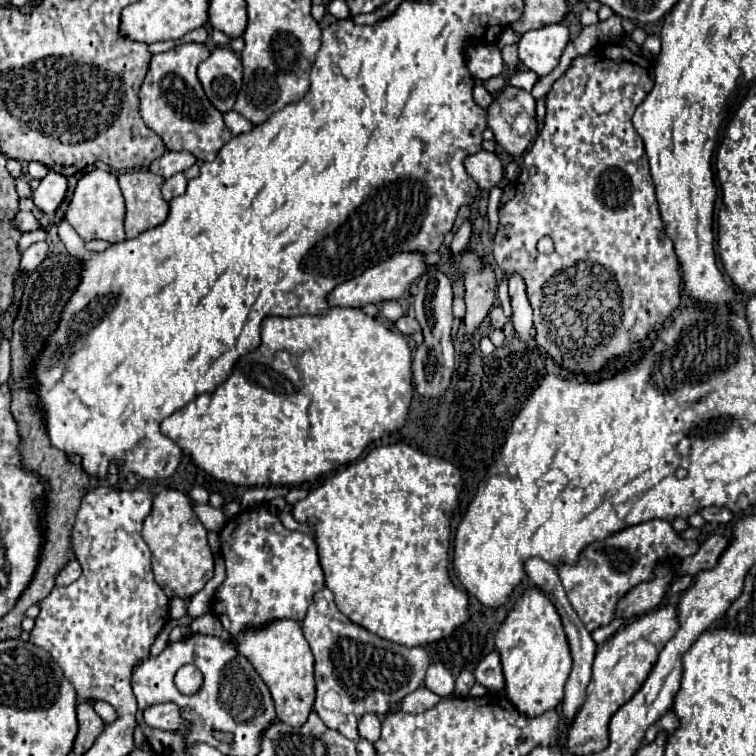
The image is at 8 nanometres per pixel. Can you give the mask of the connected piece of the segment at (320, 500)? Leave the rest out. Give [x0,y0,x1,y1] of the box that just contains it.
[292,442,468,646]

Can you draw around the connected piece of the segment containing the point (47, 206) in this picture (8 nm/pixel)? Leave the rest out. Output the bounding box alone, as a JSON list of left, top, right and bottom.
[34,170,66,214]

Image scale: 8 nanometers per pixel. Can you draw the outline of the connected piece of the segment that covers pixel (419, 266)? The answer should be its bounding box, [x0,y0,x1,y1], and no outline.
[330,252,430,308]

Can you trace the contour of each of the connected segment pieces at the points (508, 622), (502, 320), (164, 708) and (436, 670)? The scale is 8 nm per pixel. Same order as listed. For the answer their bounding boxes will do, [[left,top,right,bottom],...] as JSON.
[[496,588,572,718],[490,306,508,330],[144,702,190,734],[424,664,454,696]]

